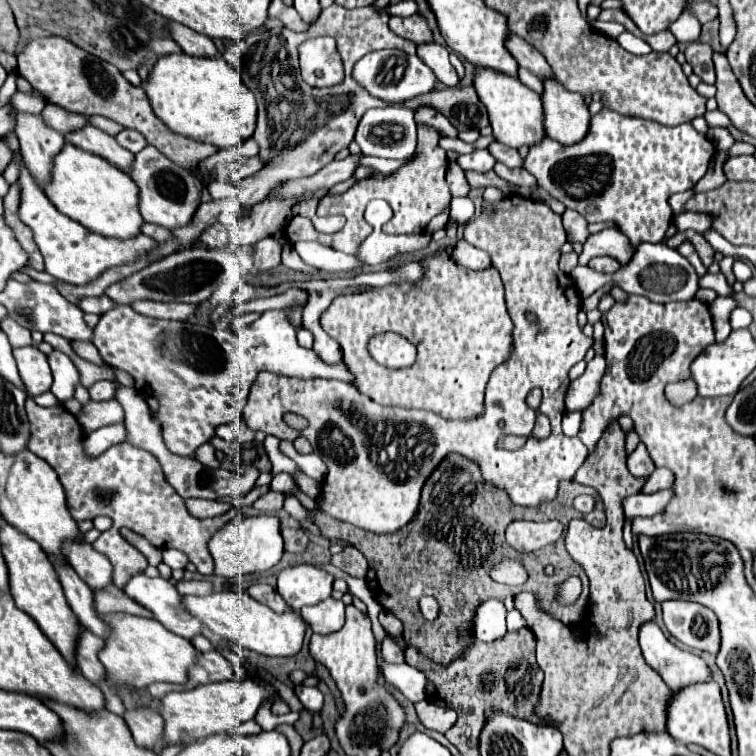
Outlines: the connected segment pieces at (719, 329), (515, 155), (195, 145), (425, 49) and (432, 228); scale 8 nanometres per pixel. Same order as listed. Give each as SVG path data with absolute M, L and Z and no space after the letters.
M717 298L713 304L709 305L710 312L713 314L713 324L715 324L715 339L717 342L723 342L731 334L729 326L729 314L737 306L733 298Z
M491 142L487 150L491 152L491 156L495 156L497 162L505 164L507 168L519 168L519 166L523 166L523 160L521 160L519 152L513 150L513 148L507 148L507 146L499 144L499 142Z
M61 36L35 38L17 54L17 62L19 76L23 76L33 88L43 92L53 104L63 106L69 112L77 114L101 114L105 118L115 120L123 128L137 130L145 136L147 144L155 146L161 154L165 154L183 168L195 168L201 160L217 152L217 148L211 144L187 140L185 136L171 132L153 114L149 98L145 96L145 90L141 86L139 88L131 86L113 64L89 52L83 52L83 48L71 44L71 40L65 40Z
M437 42L431 44L421 44L417 46L417 56L433 70L433 74L437 76L439 82L443 82L445 86L457 86L459 84L459 76L455 72L455 68L449 62L449 50Z
M448 205L441 214L431 219L431 221L427 226L427 230L433 233L439 229L442 229L447 223L449 211L450 211L450 206Z

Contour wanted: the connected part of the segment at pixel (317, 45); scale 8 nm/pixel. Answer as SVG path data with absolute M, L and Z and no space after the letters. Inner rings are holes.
M311 38L299 44L299 68L303 80L313 88L337 86L345 80L343 62L337 56L335 42L329 38Z

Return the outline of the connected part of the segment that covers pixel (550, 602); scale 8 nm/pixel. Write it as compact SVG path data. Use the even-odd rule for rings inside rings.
M449 456L449 460L443 460L443 464L435 470L435 474L431 474L431 480L427 480L427 484L423 486L419 516L415 516L415 520L407 528L403 528L399 536L375 536L351 524L341 524L337 520L331 520L323 512L313 512L313 516L315 516L315 524L321 528L321 532L327 538L347 540L367 558L369 562L367 584L375 592L375 596L381 596L379 604L383 604L385 610L393 612L403 622L405 644L417 648L429 660L441 666L449 666L453 660L461 658L467 652L467 648L471 648L471 644L475 642L473 624L475 624L477 606L491 598L505 600L507 596L517 596L529 590L537 596L539 608L543 612L551 614L553 618L569 626L581 622L589 602L587 576L583 568L569 558L563 540L557 540L555 544L549 544L547 548L529 554L517 552L505 542L505 528L513 520L569 522L571 518L577 518L577 510L573 508L573 498L577 494L593 494L597 498L595 512L591 514L589 520L595 526L603 524L605 508L593 488L581 486L577 482L567 482L559 486L559 494L551 504L543 504L537 508L519 508L511 504L511 500L507 500L505 492L499 492L497 488L487 488L487 484L483 484L477 464L471 464L471 460L463 460L463 456ZM505 558L513 558L521 562L523 568L527 570L529 578L523 586L505 586L491 580L489 572L493 570L495 564L499 564ZM549 562L555 566L555 574L551 576L545 574L545 566ZM569 576L581 578L583 592L573 606L561 608L555 602L555 590L557 584L561 584ZM421 596L437 598L441 608L439 608L439 618L435 622L427 622L423 618L419 610Z

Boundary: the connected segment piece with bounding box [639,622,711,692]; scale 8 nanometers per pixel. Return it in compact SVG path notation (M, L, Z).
M655 622L643 624L639 630L639 644L645 662L663 678L663 682L673 692L711 680L711 670L707 668L705 660L671 644Z

